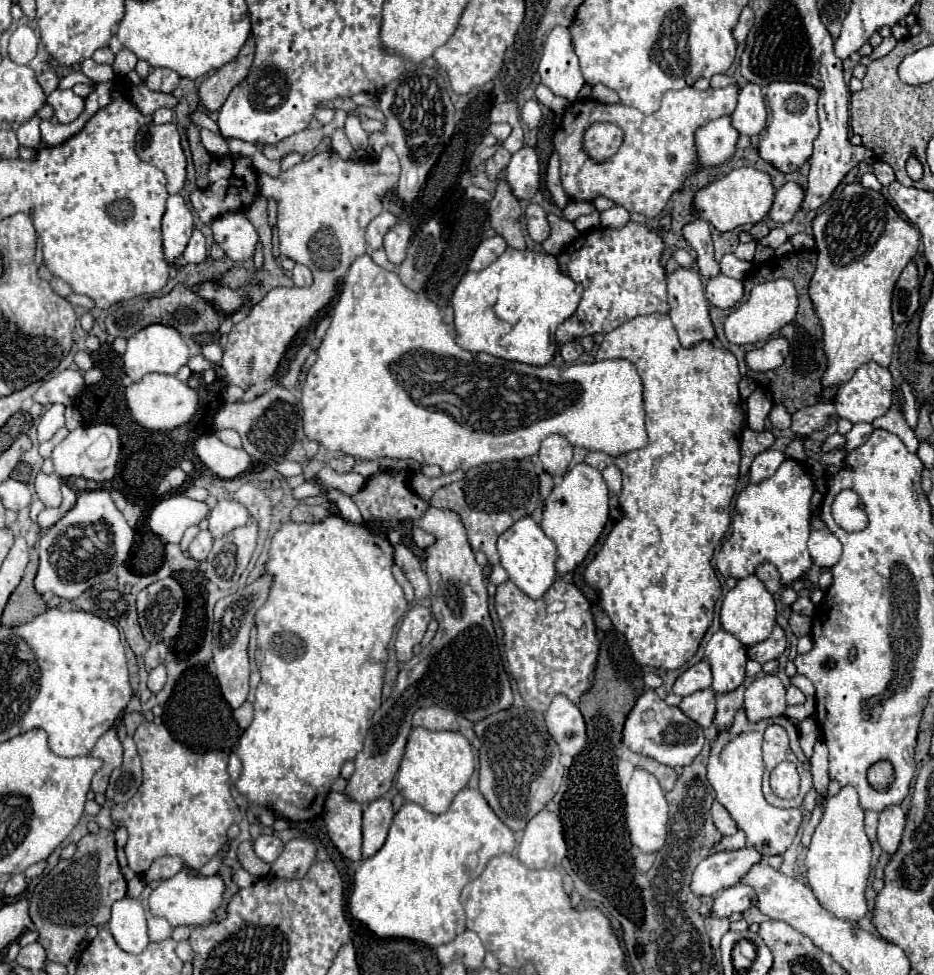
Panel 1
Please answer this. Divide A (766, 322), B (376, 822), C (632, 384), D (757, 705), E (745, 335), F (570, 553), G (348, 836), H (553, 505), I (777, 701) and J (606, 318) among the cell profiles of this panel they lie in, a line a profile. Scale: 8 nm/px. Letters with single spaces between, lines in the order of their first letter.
A E
B
C
D I
F H
G
J

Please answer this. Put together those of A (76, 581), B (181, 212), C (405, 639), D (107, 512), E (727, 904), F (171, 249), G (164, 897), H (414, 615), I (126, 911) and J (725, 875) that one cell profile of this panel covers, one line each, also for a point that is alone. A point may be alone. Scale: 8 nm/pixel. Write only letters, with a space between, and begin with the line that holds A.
A D
B F
C H
E
G
I
J

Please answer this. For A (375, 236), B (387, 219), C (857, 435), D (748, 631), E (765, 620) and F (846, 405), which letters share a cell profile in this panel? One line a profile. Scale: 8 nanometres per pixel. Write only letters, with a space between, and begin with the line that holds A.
A B
C
D E
F

